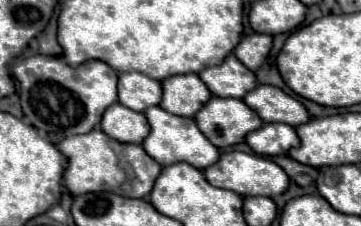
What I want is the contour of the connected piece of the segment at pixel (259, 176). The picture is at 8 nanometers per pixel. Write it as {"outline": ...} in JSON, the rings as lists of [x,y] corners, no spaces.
{"outline":[[[243,151],[223,153],[219,157],[219,161],[215,165],[207,167],[203,173],[205,173],[207,181],[213,187],[229,189],[229,191],[235,191],[235,193],[239,193],[243,197],[245,195],[265,195],[265,197],[271,197],[271,195],[283,193],[289,187],[289,177],[287,177],[287,173],[277,163],[273,163],[271,159],[265,159],[261,155],[249,155],[249,153],[243,153]]]}

